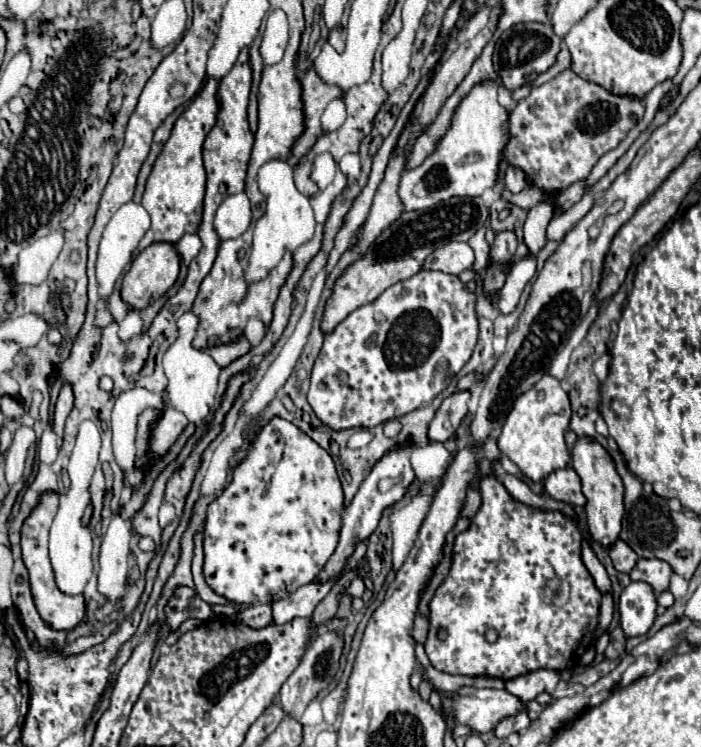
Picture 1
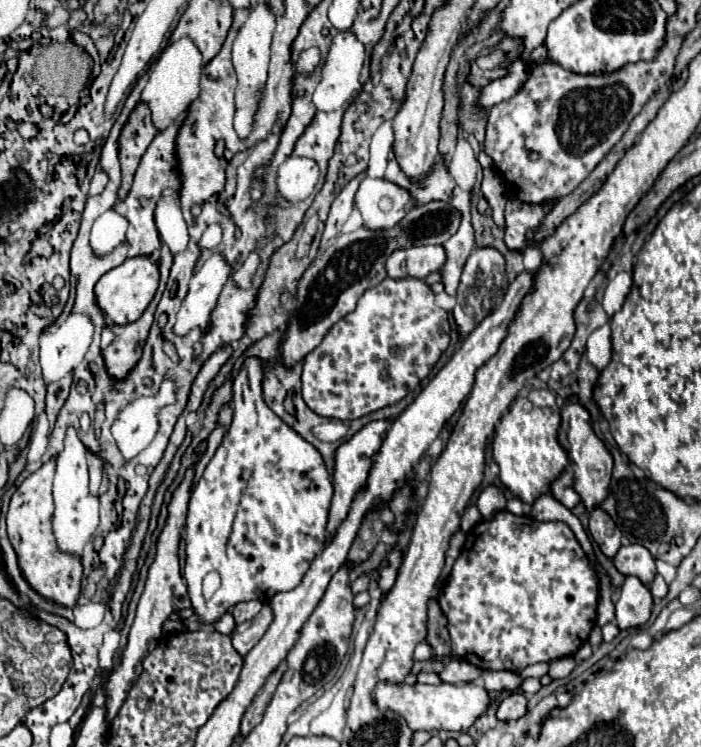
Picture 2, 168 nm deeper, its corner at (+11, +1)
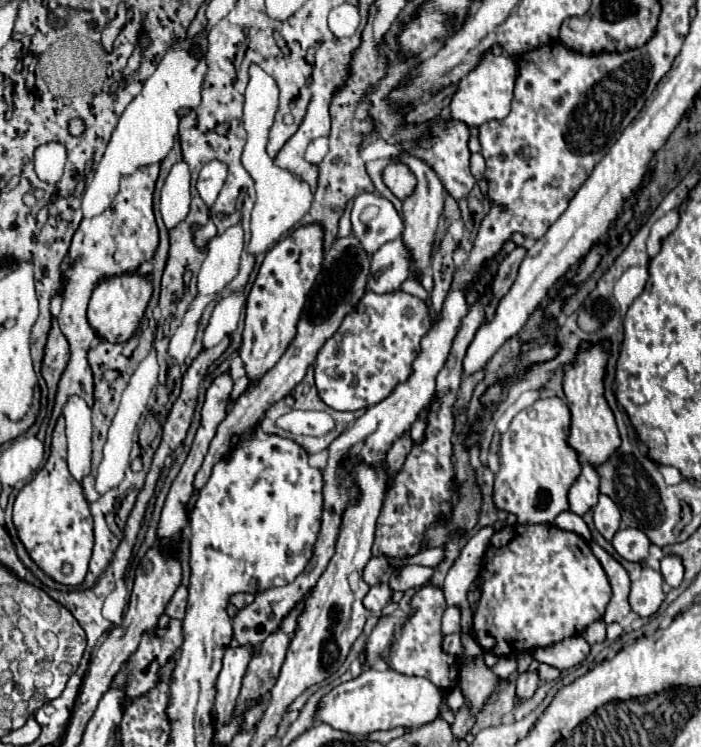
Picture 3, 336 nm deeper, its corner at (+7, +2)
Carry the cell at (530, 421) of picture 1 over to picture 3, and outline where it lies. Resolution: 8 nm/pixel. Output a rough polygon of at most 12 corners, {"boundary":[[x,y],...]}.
{"boundary":[[537,399],[501,435],[493,499],[551,525],[581,473],[569,407]]}

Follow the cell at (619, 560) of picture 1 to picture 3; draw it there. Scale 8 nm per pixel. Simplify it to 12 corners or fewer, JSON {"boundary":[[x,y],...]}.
{"boundary":[[599,495],[593,509],[597,531],[611,541],[619,531],[617,505]]}

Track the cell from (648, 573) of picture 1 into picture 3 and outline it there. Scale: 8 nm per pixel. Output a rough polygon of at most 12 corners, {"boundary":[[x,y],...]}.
{"boundary":[[621,529],[613,547],[623,559],[643,563],[651,541],[643,531]]}

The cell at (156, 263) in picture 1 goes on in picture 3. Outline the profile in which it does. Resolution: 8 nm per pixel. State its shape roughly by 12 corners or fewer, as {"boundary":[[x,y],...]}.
{"boundary":[[105,277],[91,295],[89,323],[125,343],[141,323],[153,283]]}

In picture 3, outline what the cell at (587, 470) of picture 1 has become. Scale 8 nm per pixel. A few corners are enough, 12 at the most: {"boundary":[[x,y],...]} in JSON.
{"boundary":[[609,343],[565,371],[569,447],[599,467],[621,445],[603,397]]}

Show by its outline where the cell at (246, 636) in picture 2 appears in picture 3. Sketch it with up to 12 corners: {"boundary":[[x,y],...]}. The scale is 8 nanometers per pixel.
{"boundary":[[253,647],[227,649],[217,677],[217,725],[227,723]]}

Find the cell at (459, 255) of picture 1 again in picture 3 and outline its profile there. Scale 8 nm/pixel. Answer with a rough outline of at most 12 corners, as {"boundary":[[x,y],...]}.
{"boundary":[[403,239],[371,259],[369,291],[387,293],[411,277]]}

